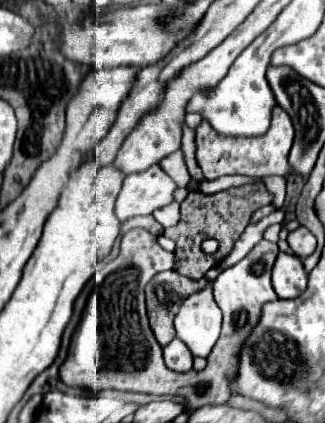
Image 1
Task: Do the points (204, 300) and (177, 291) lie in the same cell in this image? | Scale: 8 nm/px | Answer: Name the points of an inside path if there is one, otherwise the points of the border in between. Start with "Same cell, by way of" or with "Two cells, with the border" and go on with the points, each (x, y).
Two cells, with the border (177, 337), (177, 332), (173, 325), (174, 318), (182, 302), (188, 296), (203, 290), (207, 286), (207, 280), (204, 279)

